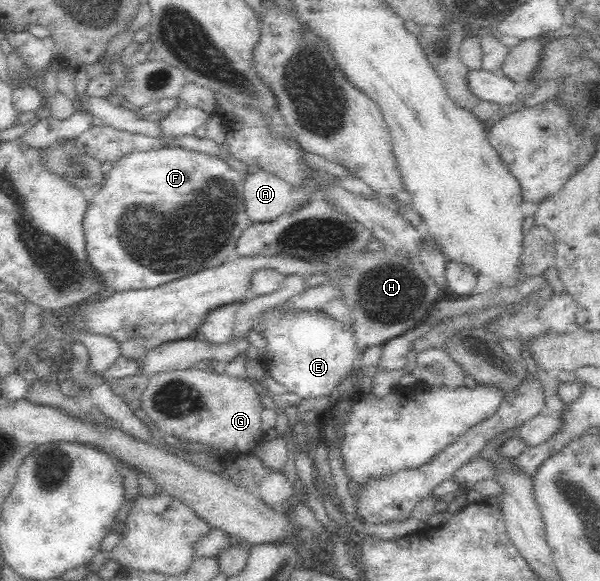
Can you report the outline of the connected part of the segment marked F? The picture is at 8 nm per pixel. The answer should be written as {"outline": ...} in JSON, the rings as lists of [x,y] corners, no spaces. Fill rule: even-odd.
{"outline":[[[164,146],[159,150],[134,152],[122,156],[120,160],[113,162],[105,186],[95,193],[91,202],[88,202],[84,229],[87,239],[87,252],[91,256],[90,261],[97,266],[99,272],[105,274],[105,278],[111,282],[113,290],[117,288],[119,292],[123,292],[123,290],[155,288],[165,284],[165,282],[171,282],[175,278],[183,278],[200,270],[211,268],[211,266],[217,266],[221,262],[225,262],[227,258],[235,258],[235,256],[238,256],[233,251],[235,242],[237,242],[241,230],[245,230],[245,226],[250,223],[243,206],[244,180],[245,176],[231,168],[227,162],[183,147]]]}

